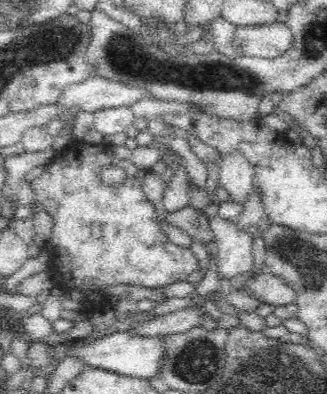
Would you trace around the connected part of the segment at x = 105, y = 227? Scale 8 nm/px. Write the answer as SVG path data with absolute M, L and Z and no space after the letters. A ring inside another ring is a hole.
M78 140L78 144L72 144L62 154L62 164L48 164L44 174L31 184L38 203L54 221L52 238L45 248L52 267L49 272L56 276L59 289L65 293L80 288L86 308L94 308L99 304L103 298L100 292L106 286L126 284L132 288L165 289L174 282L187 281L189 276L200 270L191 250L174 246L161 230L157 212L144 193L143 179L149 173L148 170L139 170L130 160L118 159L112 152L113 148L105 142L90 145ZM106 165L119 166L128 173L128 180L120 188L103 186L99 180L99 173Z

